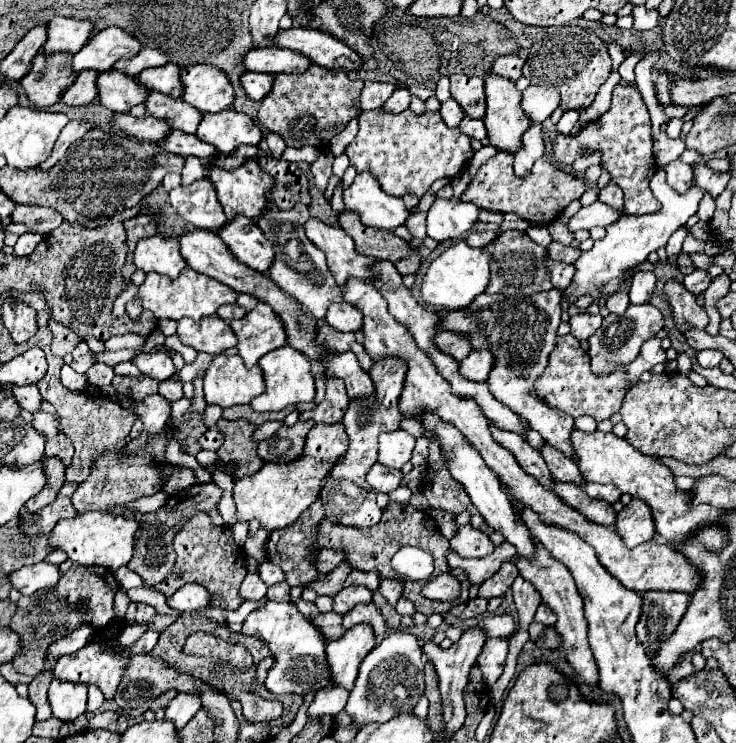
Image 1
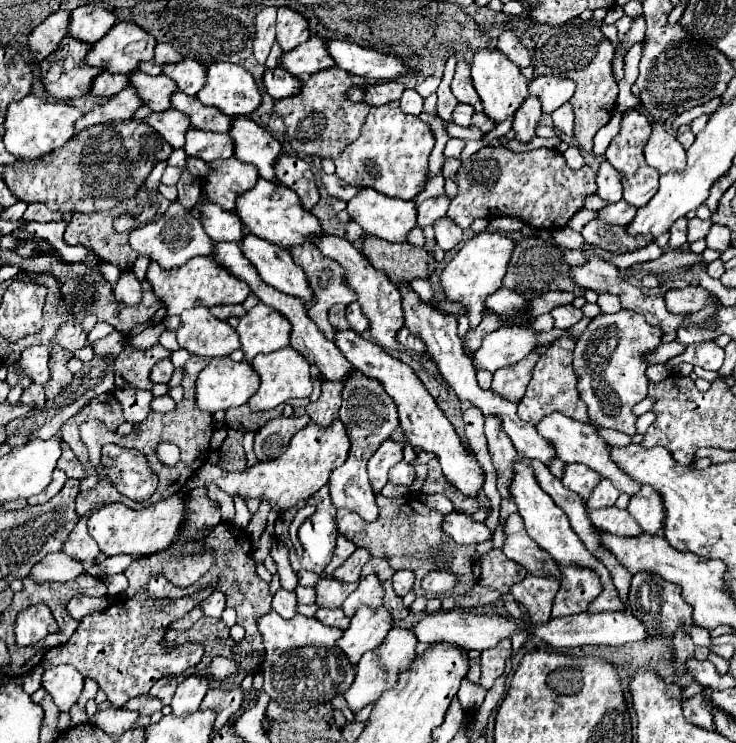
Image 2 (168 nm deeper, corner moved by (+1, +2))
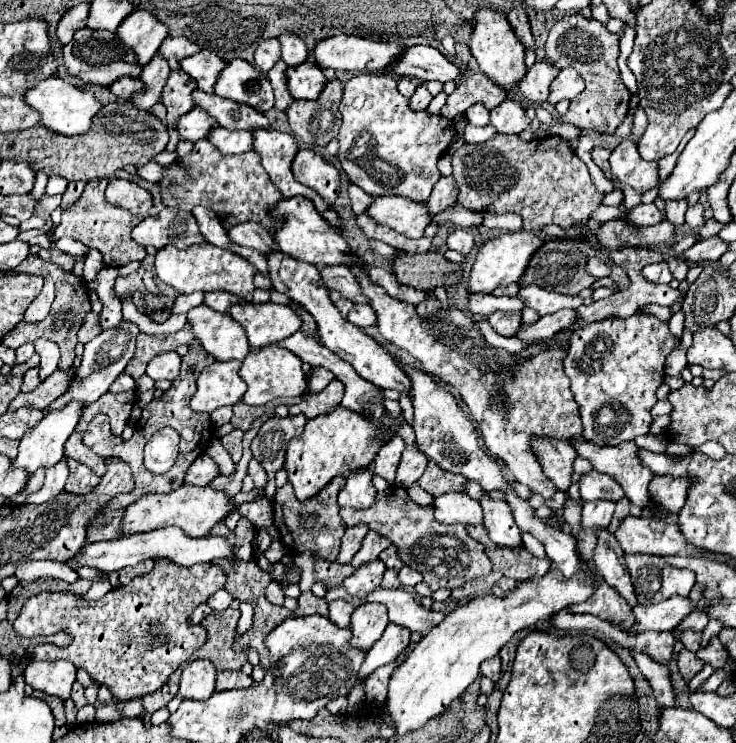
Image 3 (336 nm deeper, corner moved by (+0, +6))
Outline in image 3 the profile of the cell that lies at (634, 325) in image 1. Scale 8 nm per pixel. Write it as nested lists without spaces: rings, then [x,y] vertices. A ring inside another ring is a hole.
[[[633,314],[631,318],[619,320],[619,318],[611,318],[611,320],[601,320],[601,322],[593,322],[581,330],[577,330],[571,338],[571,346],[567,350],[567,358],[565,358],[565,374],[571,378],[571,392],[581,408],[581,420],[583,420],[583,438],[585,440],[593,440],[597,444],[609,444],[615,446],[619,442],[625,440],[633,440],[635,436],[647,434],[649,432],[649,424],[651,424],[651,414],[649,410],[653,408],[653,404],[657,402],[655,398],[655,390],[663,384],[663,366],[665,366],[665,358],[677,348],[677,338],[671,336],[667,322],[659,320],[657,316],[649,316],[649,314]],[[603,404],[619,404],[625,408],[629,420],[617,428],[617,436],[609,438],[609,436],[599,436],[597,424],[595,424],[595,416],[599,412],[599,408]]]

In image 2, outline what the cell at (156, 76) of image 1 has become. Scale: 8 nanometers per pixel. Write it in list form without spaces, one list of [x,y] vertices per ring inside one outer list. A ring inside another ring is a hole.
[[[182,60],[178,64],[164,66],[164,74],[174,78],[178,88],[188,96],[196,96],[198,90],[206,84],[206,68],[196,60]]]

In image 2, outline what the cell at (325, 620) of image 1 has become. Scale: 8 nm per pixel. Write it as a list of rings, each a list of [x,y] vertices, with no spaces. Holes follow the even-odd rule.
[[[320,608],[316,612],[316,618],[326,624],[326,626],[336,626],[340,630],[346,630],[348,628],[348,622],[350,618],[342,612],[342,608]]]

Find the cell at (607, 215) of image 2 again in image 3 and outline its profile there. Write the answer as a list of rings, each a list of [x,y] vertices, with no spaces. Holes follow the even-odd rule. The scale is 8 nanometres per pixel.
[[[637,204],[627,212],[627,220],[637,226],[653,226],[661,222],[661,210],[655,204]]]

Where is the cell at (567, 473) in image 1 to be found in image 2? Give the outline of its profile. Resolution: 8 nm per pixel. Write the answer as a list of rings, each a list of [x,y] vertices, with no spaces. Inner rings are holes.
[[[568,464],[562,476],[562,484],[570,490],[574,490],[576,494],[580,494],[584,500],[592,494],[594,486],[602,480],[602,476],[594,474],[594,470],[590,470],[588,466],[582,464]]]

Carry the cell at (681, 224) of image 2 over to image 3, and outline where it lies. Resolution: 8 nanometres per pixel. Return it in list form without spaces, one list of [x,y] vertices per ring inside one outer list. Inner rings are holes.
[[[687,200],[679,202],[667,202],[667,220],[675,228],[685,228],[685,212],[687,212]]]

